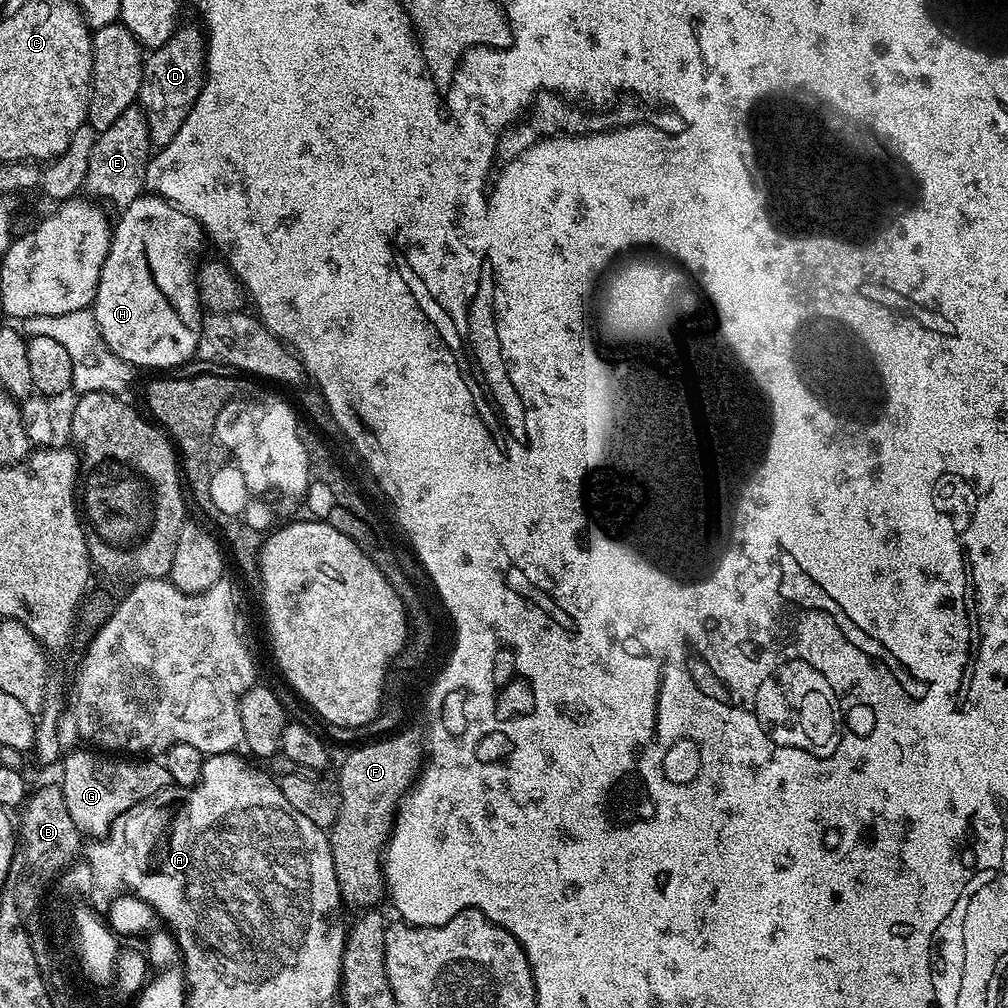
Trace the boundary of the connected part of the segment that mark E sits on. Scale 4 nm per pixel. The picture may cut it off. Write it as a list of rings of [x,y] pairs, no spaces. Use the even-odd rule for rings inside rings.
[[[139,106],[127,108],[118,114],[118,118],[114,118],[105,132],[97,135],[94,150],[90,150],[90,170],[86,170],[83,191],[89,192],[87,195],[97,201],[109,200],[117,204],[117,209],[122,210],[145,191],[144,175],[153,148],[152,139],[148,137],[144,109]]]

